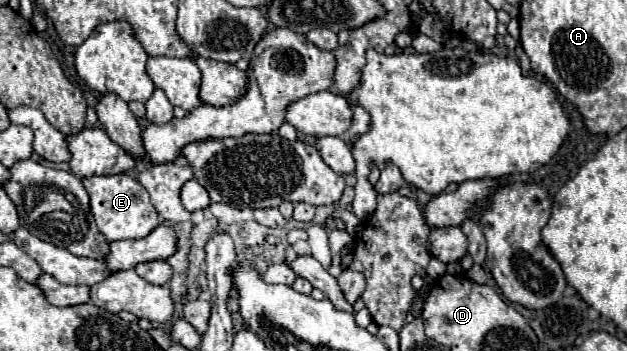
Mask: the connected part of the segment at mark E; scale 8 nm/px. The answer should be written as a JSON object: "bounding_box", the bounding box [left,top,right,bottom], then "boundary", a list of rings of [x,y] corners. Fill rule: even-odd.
{"bounding_box":[83,174,159,242],"boundary":[[[129,174],[89,176],[89,178],[83,178],[83,186],[89,192],[91,212],[97,222],[97,228],[103,232],[107,242],[127,240],[127,238],[145,238],[159,224],[159,214],[149,200],[149,192]]]}

